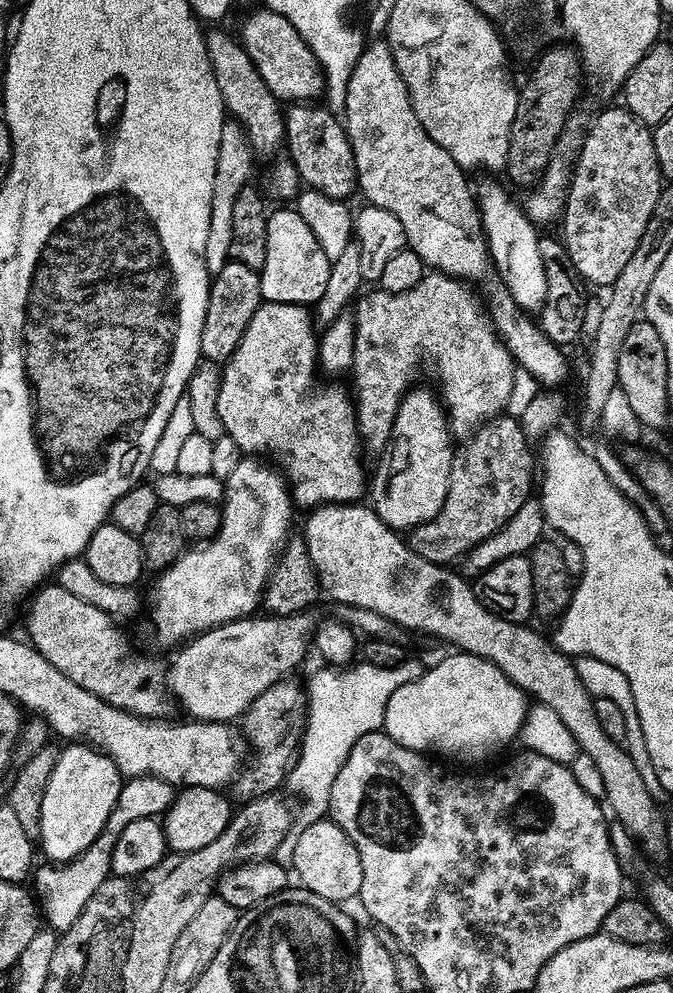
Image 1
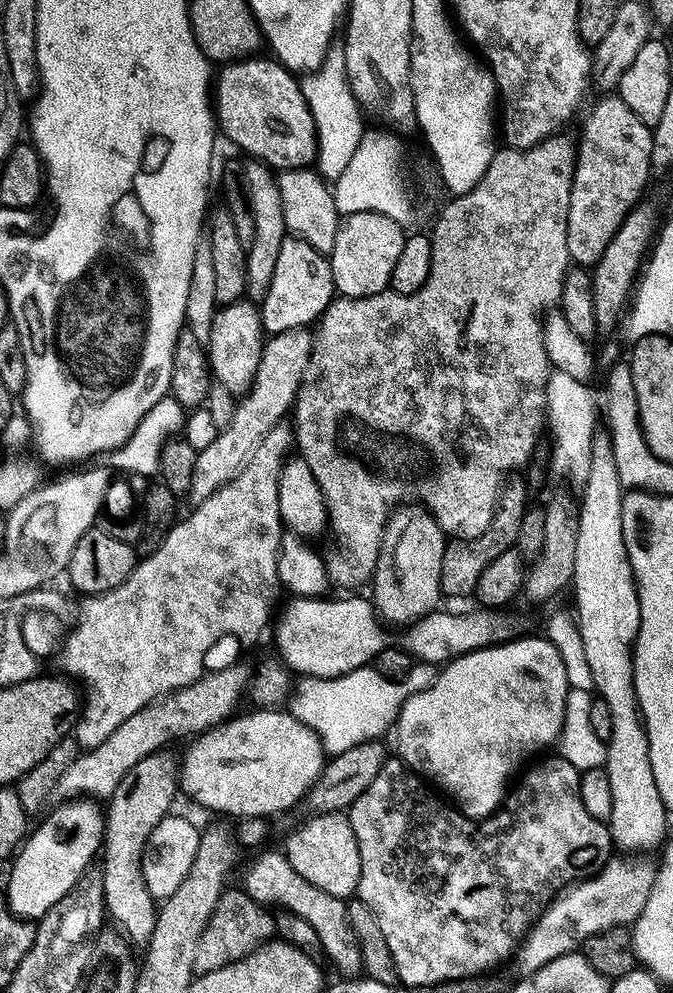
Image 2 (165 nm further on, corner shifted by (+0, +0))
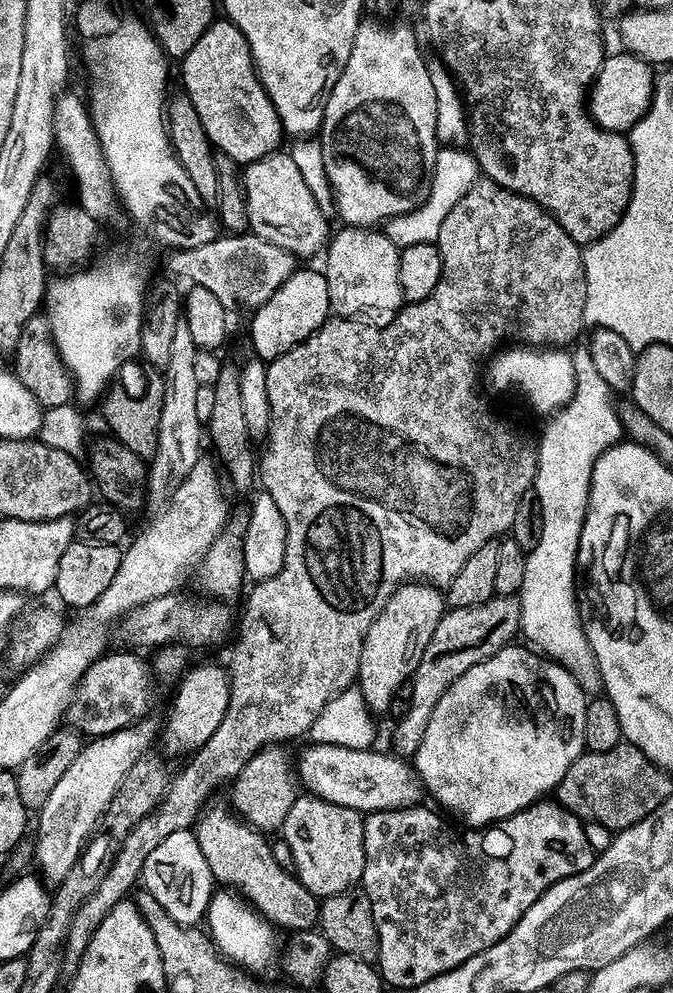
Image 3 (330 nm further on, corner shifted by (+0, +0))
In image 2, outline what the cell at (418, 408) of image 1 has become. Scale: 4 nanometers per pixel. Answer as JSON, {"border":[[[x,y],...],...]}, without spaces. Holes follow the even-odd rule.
{"border":[[[400,506],[388,517],[380,543],[380,557],[372,573],[370,600],[377,617],[385,625],[409,626],[441,607],[442,558],[446,533],[438,526],[432,513],[423,506]]]}

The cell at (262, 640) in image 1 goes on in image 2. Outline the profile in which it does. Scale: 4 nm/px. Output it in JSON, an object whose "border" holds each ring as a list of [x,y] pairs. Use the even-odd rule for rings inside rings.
{"border":[[[232,664],[217,672],[205,671],[190,686],[161,696],[154,703],[138,710],[138,714],[126,718],[126,722],[122,722],[122,726],[118,726],[118,730],[114,730],[106,742],[94,749],[81,751],[66,774],[58,778],[55,795],[60,798],[109,798],[127,772],[148,755],[167,749],[171,740],[180,740],[183,736],[195,737],[229,719],[239,709],[236,707],[240,699],[243,696],[245,699],[249,684],[250,668],[244,664]]]}

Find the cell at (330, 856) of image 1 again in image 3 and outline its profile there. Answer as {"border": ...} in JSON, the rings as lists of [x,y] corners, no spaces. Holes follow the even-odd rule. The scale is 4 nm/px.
{"border":[[[311,794],[297,795],[282,829],[294,856],[294,875],[317,898],[355,889],[364,879],[364,816]]]}

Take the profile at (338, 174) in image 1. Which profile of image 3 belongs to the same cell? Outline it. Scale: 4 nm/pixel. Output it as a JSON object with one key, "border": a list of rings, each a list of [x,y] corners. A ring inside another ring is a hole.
{"border":[[[227,18],[213,20],[212,25],[202,34],[202,38],[194,42],[190,54],[182,57],[181,64],[184,64],[180,68],[180,76],[184,79],[183,91],[190,98],[194,110],[198,110],[198,118],[202,118],[202,126],[217,153],[225,152],[232,159],[229,161],[247,166],[255,160],[271,156],[281,147],[280,139],[285,139],[286,136],[284,124],[274,102],[268,97],[268,91],[264,89],[264,83],[260,80],[248,39],[242,34],[242,30],[238,30],[236,24]]]}

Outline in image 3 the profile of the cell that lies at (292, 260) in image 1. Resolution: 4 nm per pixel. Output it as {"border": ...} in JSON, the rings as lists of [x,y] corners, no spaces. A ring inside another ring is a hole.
{"border":[[[301,267],[292,273],[273,296],[255,309],[256,321],[252,324],[252,348],[265,362],[277,360],[306,338],[310,338],[330,316],[330,294],[326,290],[323,271]]]}

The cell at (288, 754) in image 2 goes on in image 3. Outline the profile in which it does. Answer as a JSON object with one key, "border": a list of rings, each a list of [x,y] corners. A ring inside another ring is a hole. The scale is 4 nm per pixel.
{"border":[[[309,743],[307,747],[300,760],[298,756],[299,783],[303,787],[305,784],[311,795],[326,802],[367,814],[395,808],[415,808],[421,803],[420,795],[425,795],[426,789],[420,783],[415,767],[399,755],[387,756],[377,750],[342,748],[333,744]]]}

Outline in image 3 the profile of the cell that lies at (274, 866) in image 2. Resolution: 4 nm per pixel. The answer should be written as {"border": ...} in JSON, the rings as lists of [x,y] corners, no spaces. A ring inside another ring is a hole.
{"border":[[[231,807],[211,808],[196,821],[194,831],[198,846],[212,871],[213,881],[225,889],[235,890],[264,919],[271,920],[281,929],[311,929],[320,918],[318,898],[306,890],[298,877],[274,862],[269,837],[243,823]]]}

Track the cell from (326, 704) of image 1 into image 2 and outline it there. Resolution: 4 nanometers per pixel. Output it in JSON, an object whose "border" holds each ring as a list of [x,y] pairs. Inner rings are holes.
{"border":[[[372,666],[329,680],[304,678],[300,682],[297,688],[295,685],[290,711],[320,739],[328,754],[345,752],[367,740],[380,740],[383,732],[395,725],[396,715],[410,695],[407,683],[382,678]]]}

